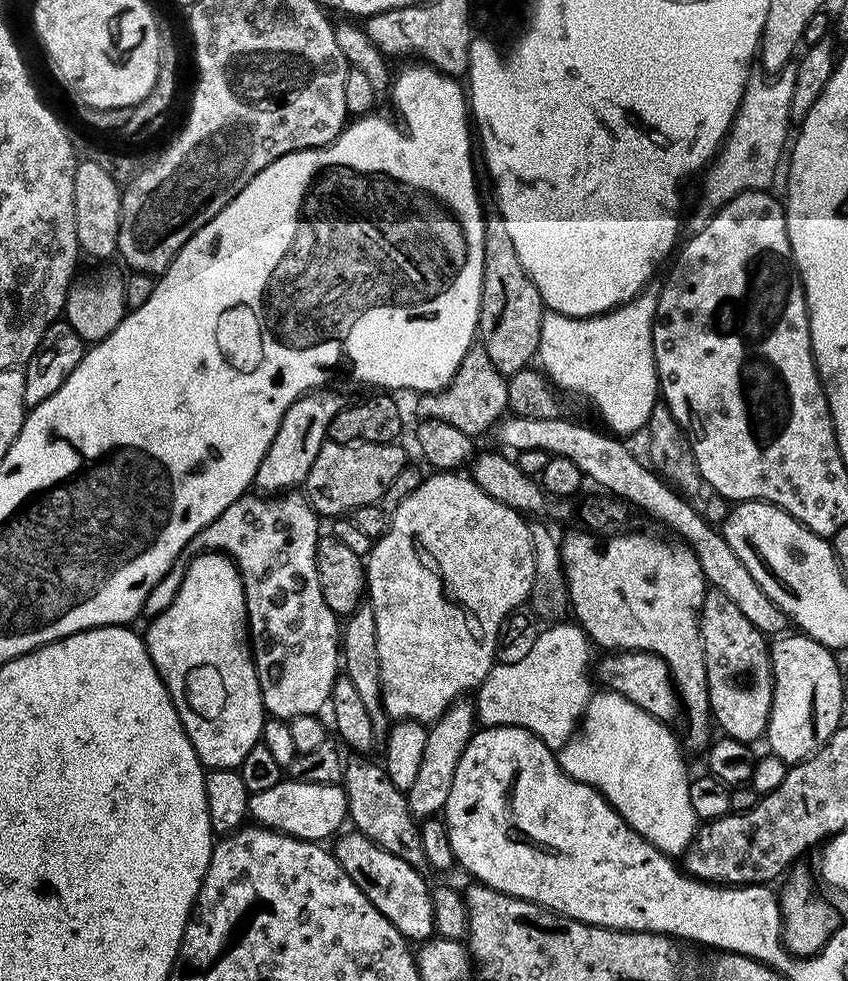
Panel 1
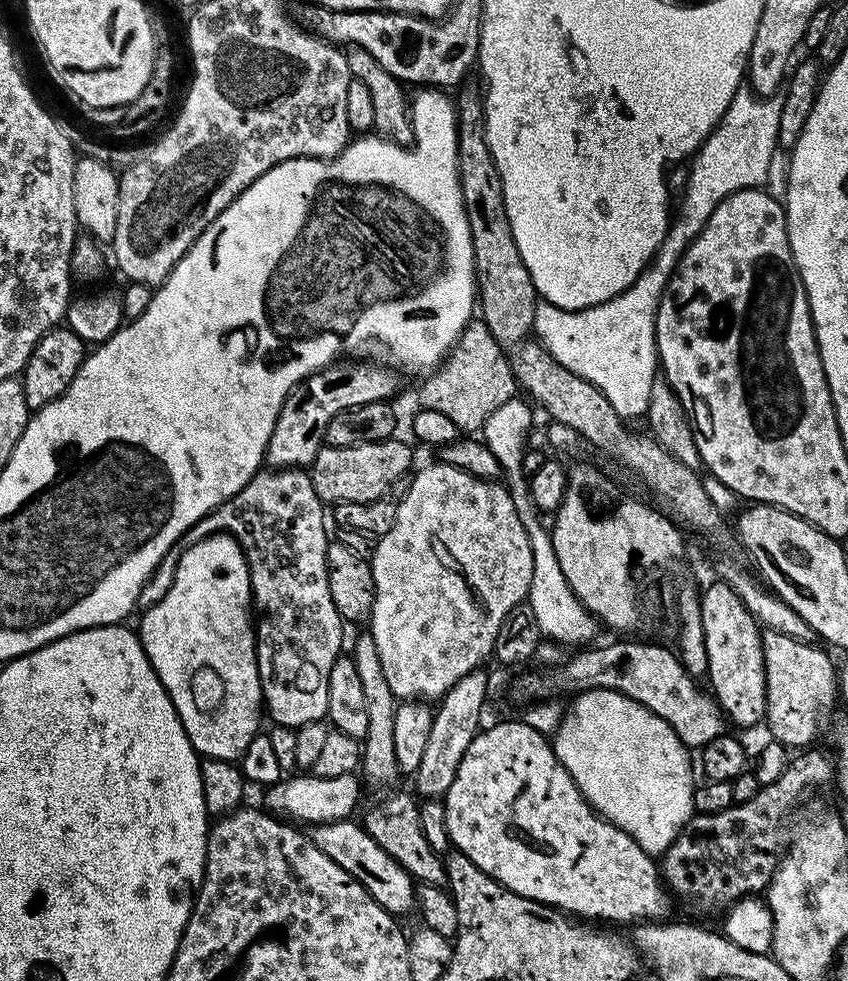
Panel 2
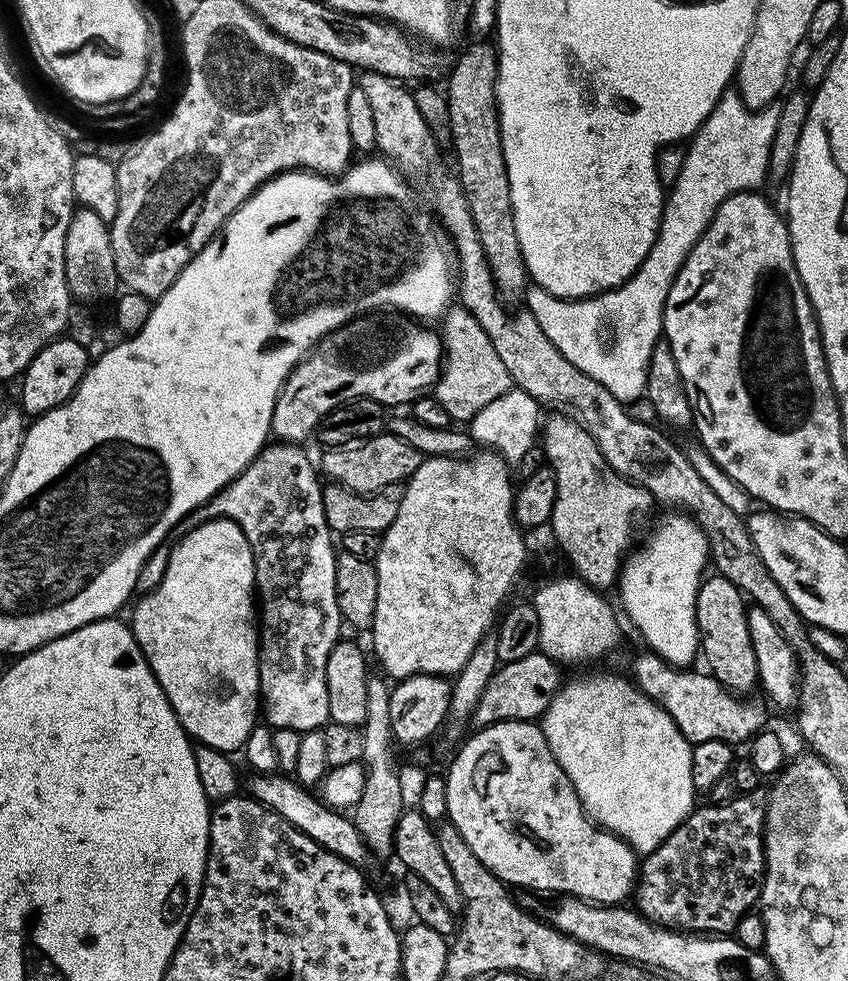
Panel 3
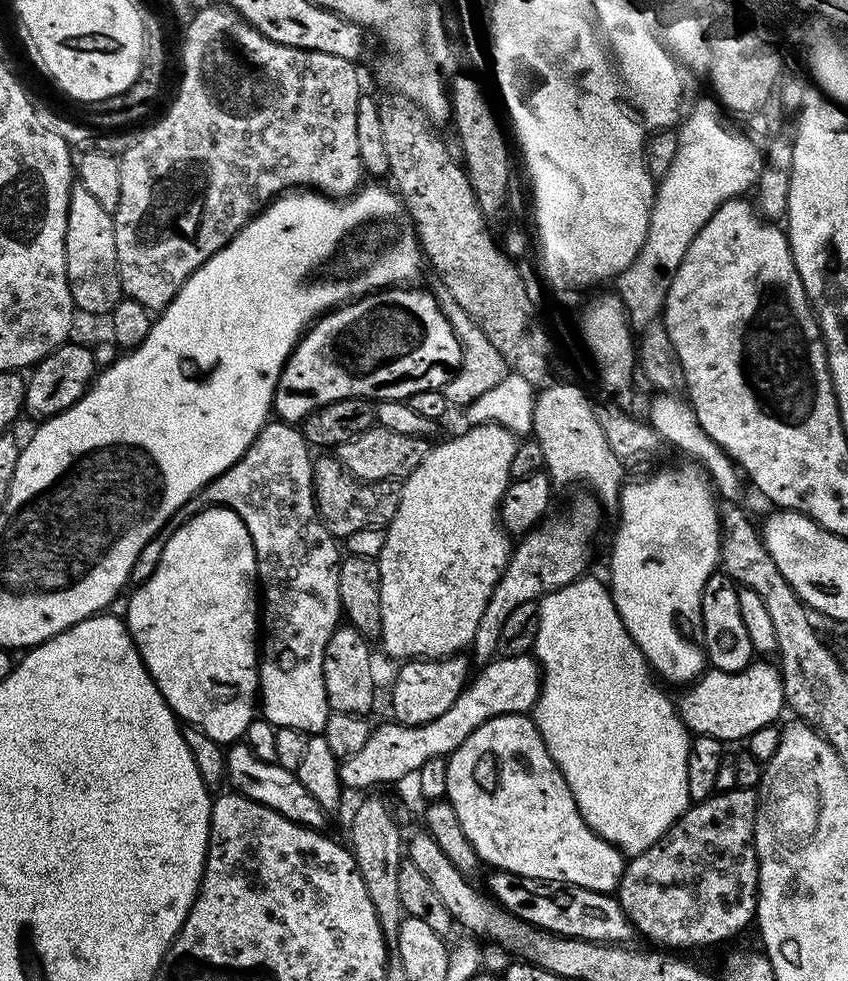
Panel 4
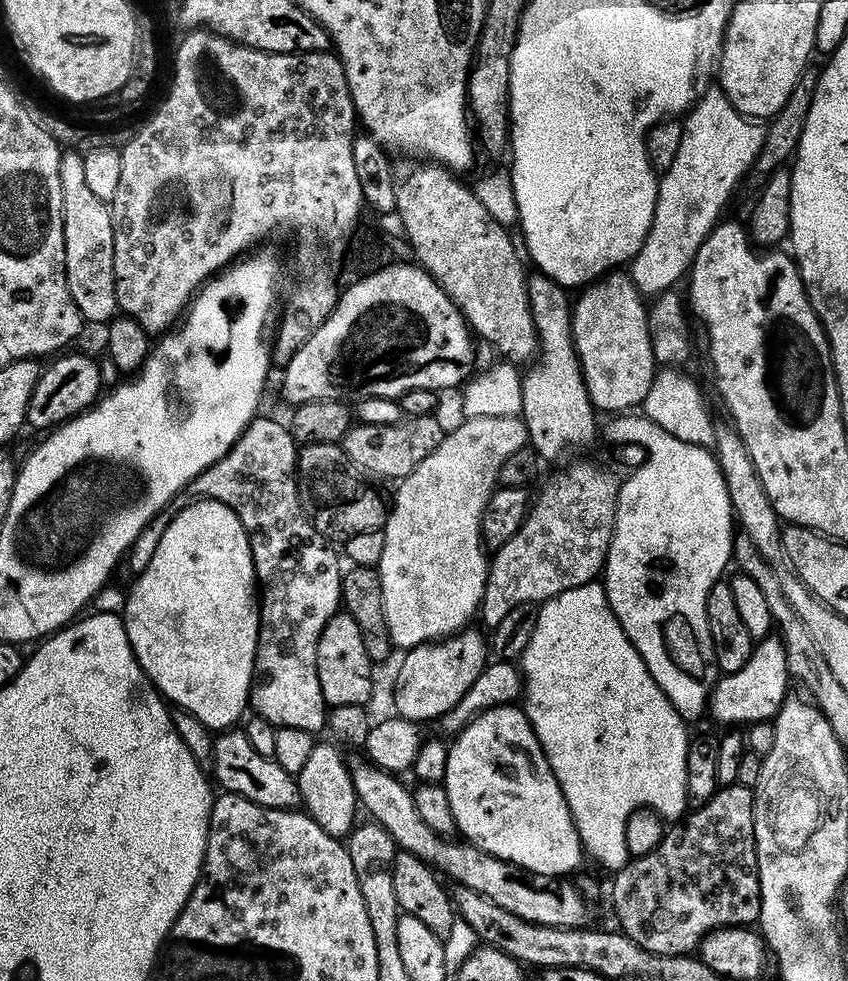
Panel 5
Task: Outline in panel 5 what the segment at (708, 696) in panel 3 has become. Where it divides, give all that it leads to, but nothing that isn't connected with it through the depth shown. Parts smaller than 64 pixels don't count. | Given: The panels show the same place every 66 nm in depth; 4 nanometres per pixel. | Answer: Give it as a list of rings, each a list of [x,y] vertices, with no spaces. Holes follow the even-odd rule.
[[[769,634],[752,649],[752,656],[736,672],[721,675],[708,697],[707,711],[724,726],[747,726],[771,721],[789,695],[788,663],[784,642],[779,635]]]

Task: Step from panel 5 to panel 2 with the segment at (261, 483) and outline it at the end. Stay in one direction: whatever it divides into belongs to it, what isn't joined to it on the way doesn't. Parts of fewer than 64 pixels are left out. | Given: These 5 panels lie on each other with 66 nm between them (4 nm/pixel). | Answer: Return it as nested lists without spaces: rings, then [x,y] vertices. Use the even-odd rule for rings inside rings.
[[[281,468],[279,470],[261,470],[257,472],[255,476],[250,478],[250,482],[246,482],[246,486],[242,486],[242,490],[238,490],[238,494],[231,496],[218,509],[221,524],[219,527],[224,530],[230,530],[231,535],[240,543],[240,548],[248,560],[254,612],[258,617],[254,627],[256,630],[256,661],[258,662],[258,674],[260,675],[260,695],[263,707],[266,709],[267,719],[269,716],[273,720],[271,722],[273,725],[282,728],[298,729],[306,726],[306,722],[324,720],[327,717],[326,690],[330,682],[330,666],[334,666],[334,662],[342,655],[343,648],[340,647],[344,644],[344,628],[346,629],[346,624],[345,621],[341,620],[338,610],[334,610],[334,598],[330,598],[328,563],[326,562],[330,537],[328,537],[328,528],[324,525],[324,511],[326,511],[326,505],[324,501],[318,498],[318,494],[314,490],[311,475],[299,468]]]

